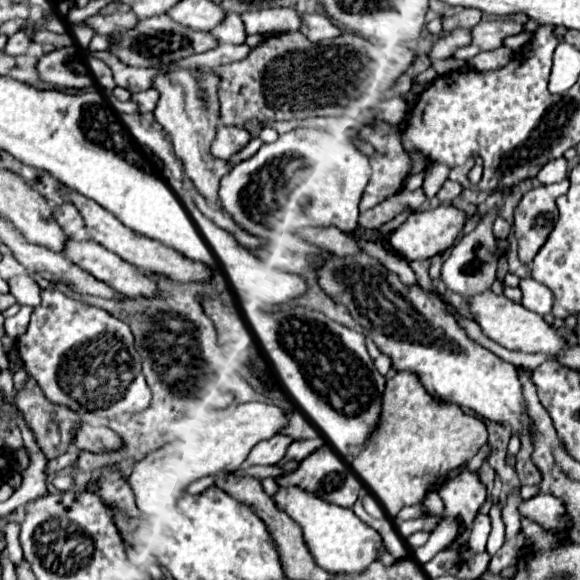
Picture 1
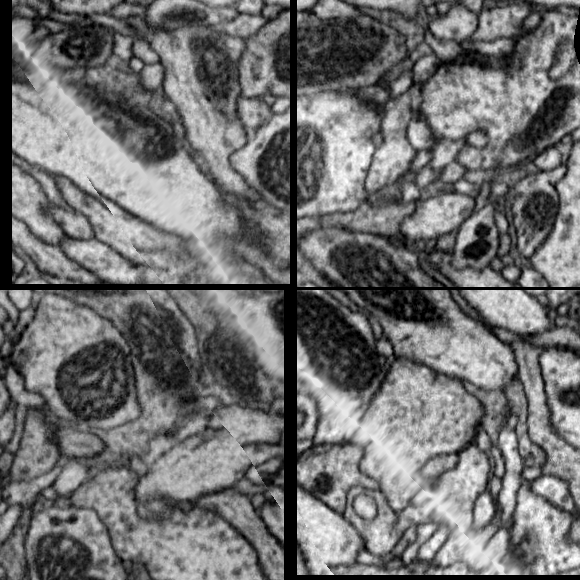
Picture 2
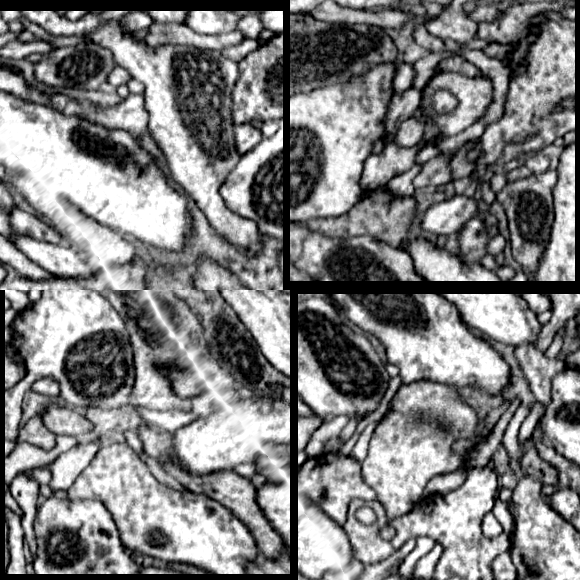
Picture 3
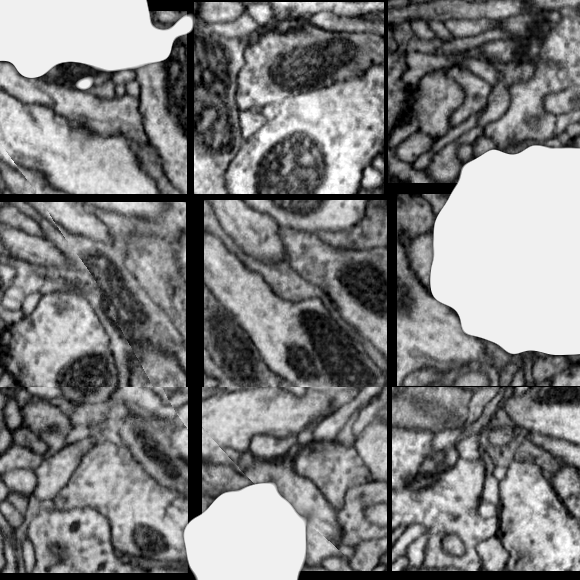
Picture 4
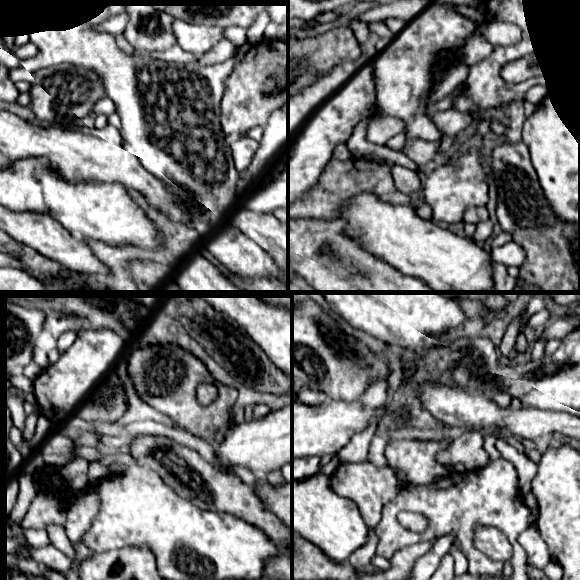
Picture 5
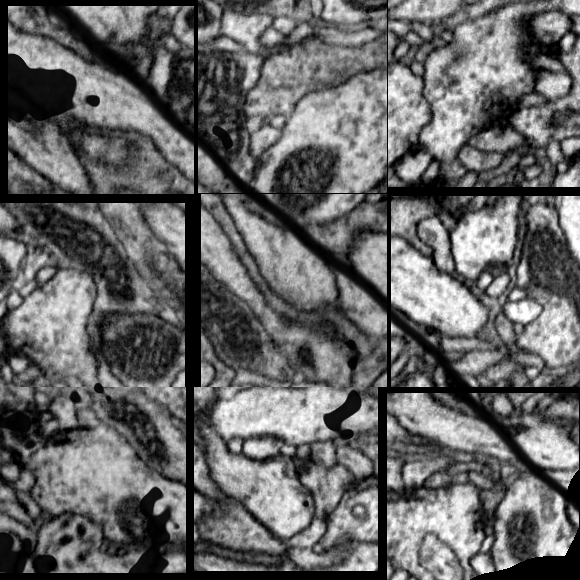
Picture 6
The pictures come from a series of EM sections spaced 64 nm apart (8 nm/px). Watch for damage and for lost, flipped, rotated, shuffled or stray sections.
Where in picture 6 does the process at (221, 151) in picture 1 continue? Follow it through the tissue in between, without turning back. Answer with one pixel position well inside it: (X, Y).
(269, 134)

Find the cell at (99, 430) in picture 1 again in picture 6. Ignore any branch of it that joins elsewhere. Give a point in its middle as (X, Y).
(12, 387)

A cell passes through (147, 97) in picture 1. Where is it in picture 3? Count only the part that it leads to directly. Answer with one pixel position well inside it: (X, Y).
(130, 114)

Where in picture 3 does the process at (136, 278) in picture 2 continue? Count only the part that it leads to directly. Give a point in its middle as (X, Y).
(64, 261)

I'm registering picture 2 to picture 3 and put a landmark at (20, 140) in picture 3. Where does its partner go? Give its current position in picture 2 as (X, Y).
(51, 137)

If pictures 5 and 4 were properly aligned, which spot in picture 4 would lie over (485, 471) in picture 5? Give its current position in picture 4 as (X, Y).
(449, 475)

